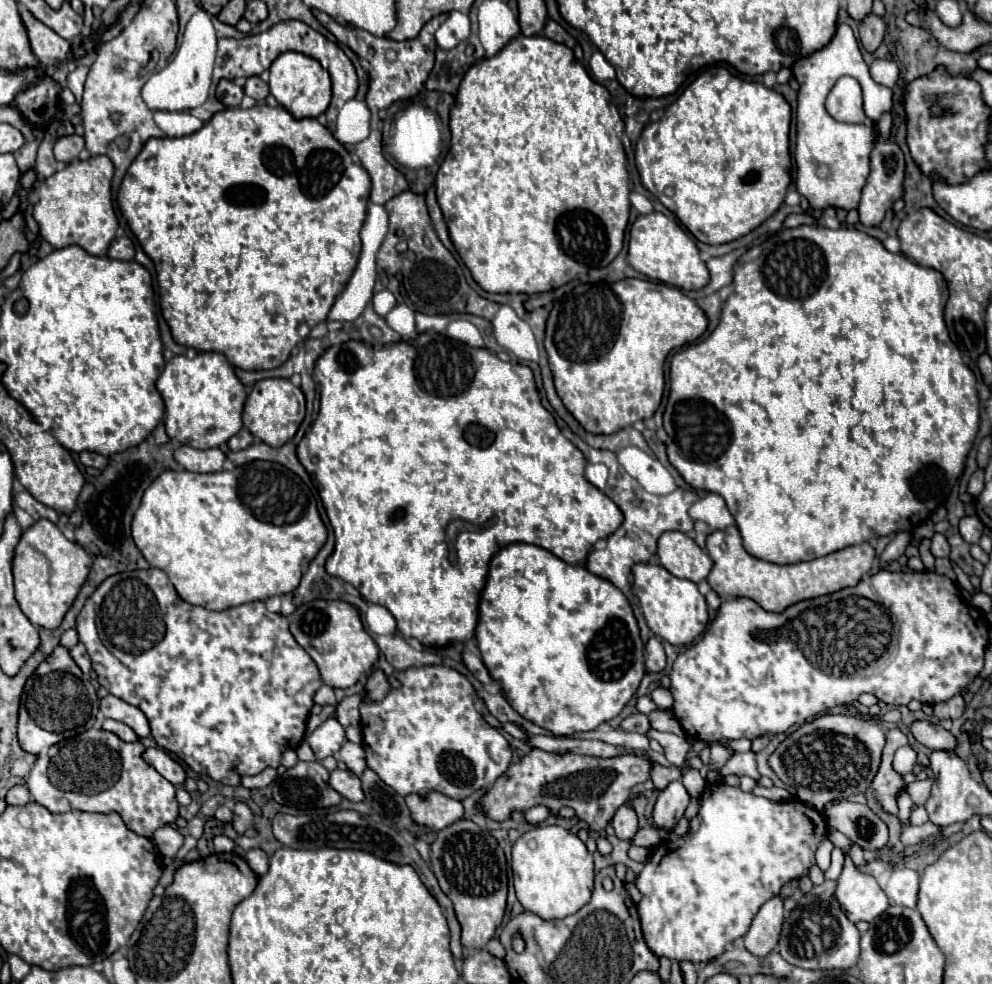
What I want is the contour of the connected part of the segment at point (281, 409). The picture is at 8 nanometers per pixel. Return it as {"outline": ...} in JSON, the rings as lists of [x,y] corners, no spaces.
{"outline":[[[267,378],[257,382],[251,394],[247,396],[247,402],[243,408],[243,426],[253,436],[259,436],[265,444],[275,448],[289,442],[295,436],[303,418],[305,418],[305,396],[301,388],[297,388],[287,378]]]}

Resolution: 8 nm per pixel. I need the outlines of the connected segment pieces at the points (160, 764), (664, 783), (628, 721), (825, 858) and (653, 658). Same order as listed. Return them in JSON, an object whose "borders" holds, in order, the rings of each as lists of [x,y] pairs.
{"borders":[[[[147,748],[143,752],[143,760],[153,766],[165,780],[169,780],[175,786],[181,786],[185,782],[185,770],[179,762],[175,762],[167,752],[157,748]]],[[[653,764],[651,780],[653,780],[653,784],[655,784],[657,790],[665,790],[671,782],[675,782],[681,775],[681,771],[678,768],[663,768],[659,764]]],[[[633,714],[633,716],[627,716],[621,720],[621,724],[617,726],[617,730],[623,730],[623,732],[639,732],[639,734],[645,734],[649,730],[649,720],[645,714]]],[[[825,838],[823,842],[821,842],[821,846],[819,846],[819,850],[817,850],[817,866],[825,872],[827,868],[829,868],[829,864],[831,864],[831,860],[829,860],[829,856],[831,856],[831,850],[833,850],[834,846],[829,842],[828,838]]],[[[651,636],[645,644],[645,662],[649,672],[661,672],[665,668],[665,652],[659,638]]]]}

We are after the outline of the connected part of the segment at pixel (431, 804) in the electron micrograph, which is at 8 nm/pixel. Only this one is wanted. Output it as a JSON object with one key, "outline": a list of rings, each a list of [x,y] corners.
{"outline":[[[429,792],[425,796],[409,794],[405,796],[405,802],[411,810],[413,820],[431,830],[443,830],[463,816],[461,802],[439,792]]]}

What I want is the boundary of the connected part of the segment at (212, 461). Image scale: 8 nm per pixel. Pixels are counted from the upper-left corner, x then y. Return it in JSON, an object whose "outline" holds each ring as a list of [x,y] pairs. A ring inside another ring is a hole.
{"outline":[[[179,446],[175,450],[175,460],[181,468],[189,472],[219,472],[223,470],[225,454],[221,448],[209,448],[209,450],[197,450],[191,446]]]}

